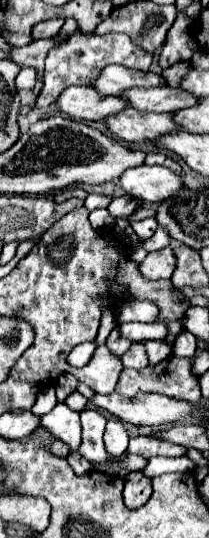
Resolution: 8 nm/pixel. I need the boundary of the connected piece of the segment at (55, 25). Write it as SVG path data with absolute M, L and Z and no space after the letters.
M50 19L50 21L36 23L36 27L32 27L32 39L38 41L38 39L54 37L62 25L64 25L64 19Z

